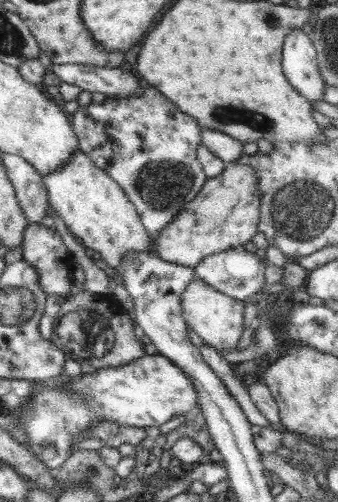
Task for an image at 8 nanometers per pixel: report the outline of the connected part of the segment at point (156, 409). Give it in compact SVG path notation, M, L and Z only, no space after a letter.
M145 353L125 365L99 368L97 372L73 376L69 382L69 390L67 388L61 390L59 386L43 386L43 390L39 390L33 396L33 400L29 400L27 406L23 408L20 421L24 433L28 436L30 451L35 458L39 459L47 470L57 471L73 455L71 447L80 440L82 441L82 434L94 424L106 422L145 429L151 426L161 426L175 416L186 415L189 410L198 405L198 401L193 381L177 365L173 364L173 361L169 361L160 353L153 355Z

